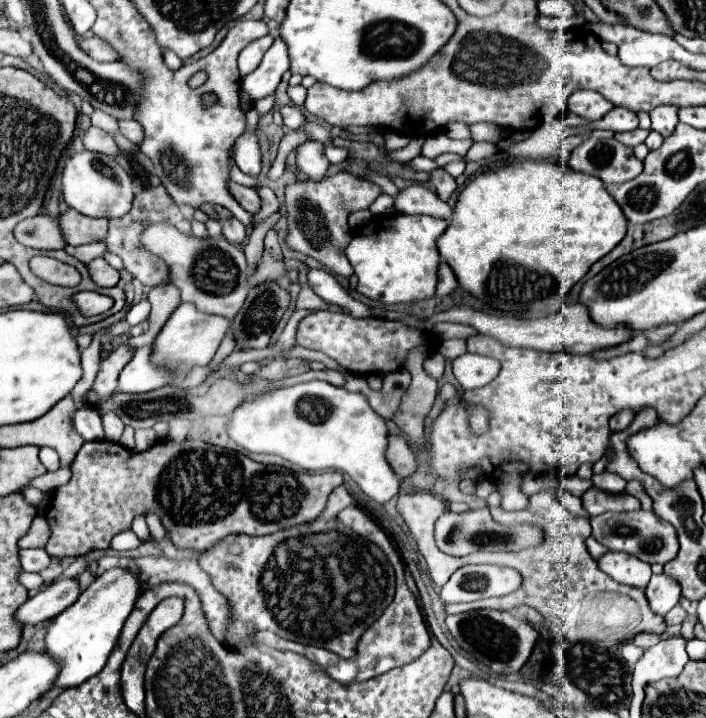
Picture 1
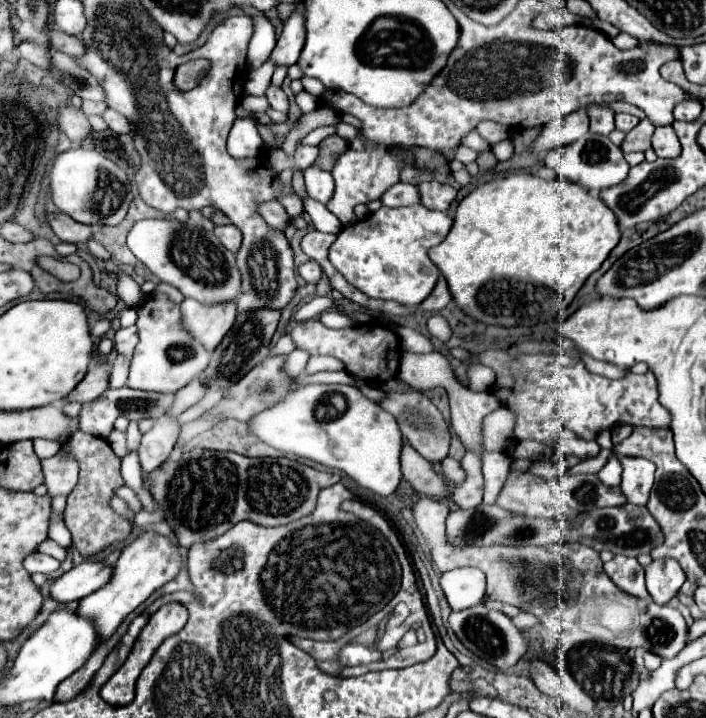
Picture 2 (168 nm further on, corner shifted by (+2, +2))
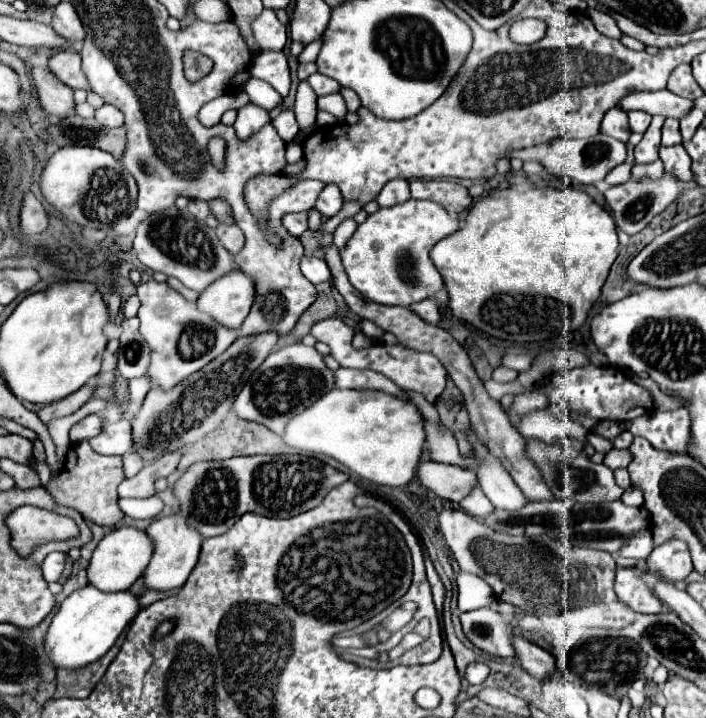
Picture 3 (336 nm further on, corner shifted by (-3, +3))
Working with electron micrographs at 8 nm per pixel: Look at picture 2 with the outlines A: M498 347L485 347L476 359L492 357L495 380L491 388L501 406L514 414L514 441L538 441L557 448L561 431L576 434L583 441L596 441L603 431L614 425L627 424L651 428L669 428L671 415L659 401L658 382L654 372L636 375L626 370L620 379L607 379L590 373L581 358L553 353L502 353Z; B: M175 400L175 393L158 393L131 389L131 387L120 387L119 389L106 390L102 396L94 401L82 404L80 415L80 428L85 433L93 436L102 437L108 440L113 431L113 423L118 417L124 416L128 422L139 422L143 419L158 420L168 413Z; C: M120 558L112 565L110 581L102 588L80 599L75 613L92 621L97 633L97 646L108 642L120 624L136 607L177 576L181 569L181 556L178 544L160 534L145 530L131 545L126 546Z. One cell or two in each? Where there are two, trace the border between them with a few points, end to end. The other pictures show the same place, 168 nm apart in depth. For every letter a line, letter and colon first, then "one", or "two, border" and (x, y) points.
A: one
B: one
C: one

